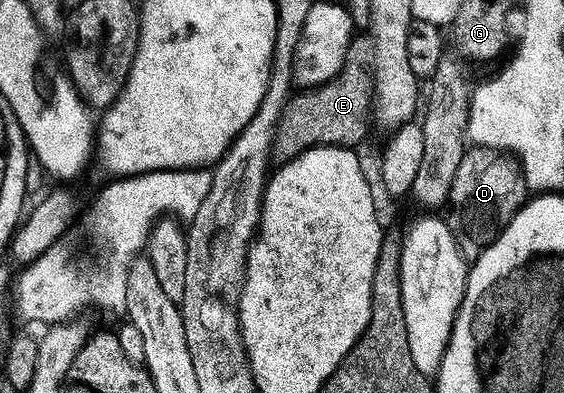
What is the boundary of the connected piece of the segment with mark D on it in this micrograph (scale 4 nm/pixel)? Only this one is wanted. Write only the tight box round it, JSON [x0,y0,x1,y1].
[443,146,528,261]

